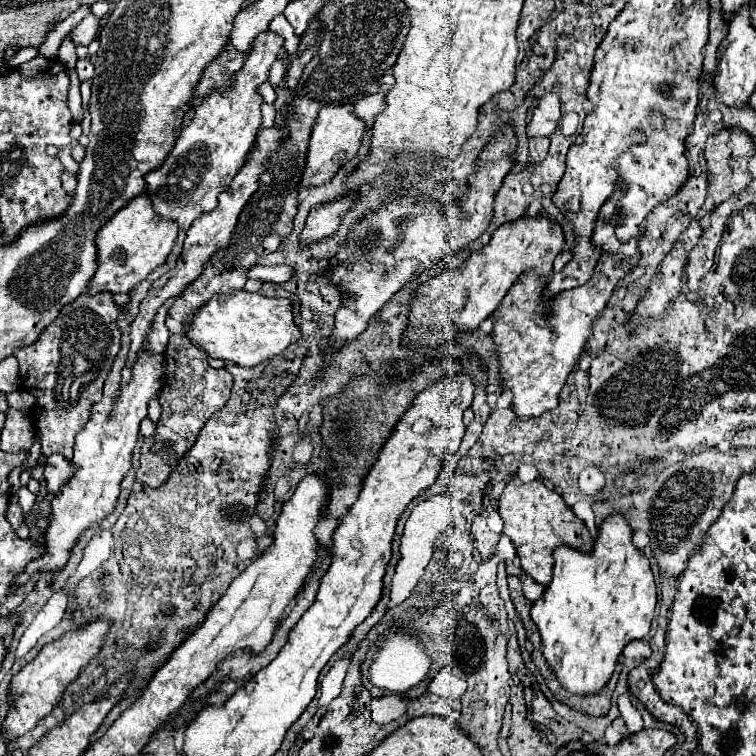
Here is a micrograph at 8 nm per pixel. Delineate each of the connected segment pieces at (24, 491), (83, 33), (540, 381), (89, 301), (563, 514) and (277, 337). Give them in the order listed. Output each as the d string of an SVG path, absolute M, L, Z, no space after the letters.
M23 486L23 488L17 492L17 496L19 496L19 504L21 504L21 508L23 508L23 514L27 514L27 512L35 506L35 500L37 500L35 494L31 494L29 488Z
M87 14L71 32L69 32L69 38L73 40L75 46L83 44L83 46L89 46L93 42L93 38L97 36L97 30L99 30L99 20L93 16L93 14Z
M615 186L613 196L603 204L595 222L591 244L601 250L601 257L587 284L573 290L563 290L557 296L547 298L543 292L549 284L549 278L539 278L539 274L525 272L511 286L501 302L499 314L495 314L493 338L499 346L497 354L501 358L501 378L503 386L513 392L511 406L519 418L541 416L559 404L559 392L573 372L577 358L581 358L585 352L585 342L589 342L595 320L607 308L607 302L613 296L619 280L631 274L633 266L637 266L641 260L639 240L643 238L643 230L627 242L619 242L615 236L619 220L619 214L615 212L621 208L621 198L623 186Z
M101 292L101 294L81 294L75 302L61 308L57 320L47 326L47 330L39 336L37 342L31 346L17 348L13 356L19 360L19 376L21 376L21 390L27 390L37 396L35 408L29 412L33 424L37 426L41 434L41 452L45 456L51 456L55 452L61 452L65 458L73 456L73 444L75 436L85 428L85 422L89 422L91 406L101 400L103 382L113 366L113 360L121 348L121 328L117 326L117 318L121 314L121 306L115 304L113 294Z
M517 476L505 482L505 490L499 498L499 516L503 518L503 534L507 534L521 560L521 568L535 582L547 586L553 574L553 550L561 544L569 544L577 550L591 550L593 540L587 526L575 516L575 512L565 504L563 496L553 488L547 488L541 478L525 484Z
M237 290L233 294L217 294L207 306L201 306L189 322L185 322L189 340L211 358L235 362L239 366L255 366L263 360L281 354L299 338L299 328L293 324L289 298L267 298L259 292Z

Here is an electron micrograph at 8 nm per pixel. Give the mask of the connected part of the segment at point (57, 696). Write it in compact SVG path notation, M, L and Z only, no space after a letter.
M107 620L91 622L89 626L83 628L83 632L73 632L73 634L59 638L53 644L47 644L33 662L29 662L19 674L13 676L11 690L9 690L9 698L13 698L13 702L11 702L11 710L7 712L7 718L3 722L3 728L5 728L5 734L9 740L33 730L37 720L41 720L43 716L47 716L51 712L51 708L61 700L65 686L71 680L75 680L77 674L81 672L81 668L87 666L93 660L93 656L101 650L107 632L109 632Z

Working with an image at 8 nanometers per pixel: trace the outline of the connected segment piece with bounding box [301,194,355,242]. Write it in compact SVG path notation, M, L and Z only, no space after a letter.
M349 194L337 202L329 202L325 206L317 206L315 210L311 210L305 230L301 232L301 240L311 242L311 240L321 240L323 236L331 236L339 226L339 216L351 206L353 198L355 196Z

